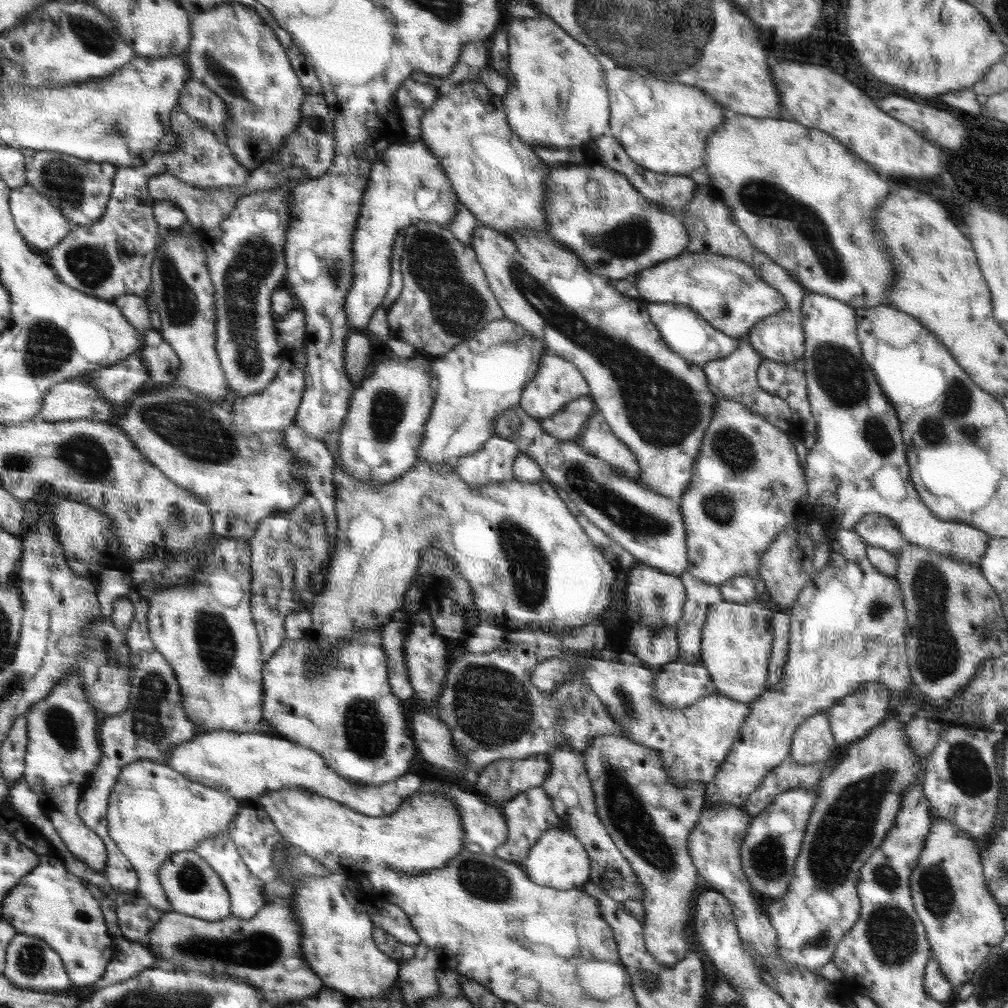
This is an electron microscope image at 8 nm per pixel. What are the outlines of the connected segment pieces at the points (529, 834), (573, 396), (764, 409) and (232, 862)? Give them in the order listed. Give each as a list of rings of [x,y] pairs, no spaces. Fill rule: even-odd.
[[[541,787],[530,788],[528,791],[516,795],[514,799],[501,805],[501,810],[506,817],[509,834],[507,842],[502,844],[494,854],[508,862],[522,864],[531,854],[531,849],[535,847],[535,844],[539,843],[539,839],[552,828],[566,827],[568,829],[564,820],[555,812],[551,797]]]
[[[545,349],[535,378],[524,387],[519,406],[535,418],[548,418],[560,412],[573,400],[579,399],[584,394],[589,394],[588,385],[587,379],[580,374],[580,370],[571,361],[564,360],[564,357]]]
[[[739,340],[737,349],[724,358],[716,359],[704,365],[709,386],[714,388],[722,397],[726,397],[760,413],[770,424],[776,425],[782,432],[787,433],[794,428],[794,416],[789,404],[779,396],[766,392],[760,388],[757,372],[764,357],[746,340]]]
[[[221,832],[218,836],[204,839],[193,850],[202,857],[223,879],[227,885],[227,891],[231,897],[231,914],[242,919],[250,919],[266,904],[265,883],[266,879],[257,877],[250,872],[246,863],[242,861],[237,847],[227,832]]]

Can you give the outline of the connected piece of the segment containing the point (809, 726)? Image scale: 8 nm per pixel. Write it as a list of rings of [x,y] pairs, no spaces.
[[[817,713],[794,732],[789,757],[798,764],[830,760],[839,750],[832,737],[828,716]]]

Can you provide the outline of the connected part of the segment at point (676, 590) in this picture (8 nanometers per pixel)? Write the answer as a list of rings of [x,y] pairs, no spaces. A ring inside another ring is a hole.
[[[641,564],[633,567],[627,576],[625,592],[625,611],[631,624],[646,625],[664,629],[666,626],[675,627],[682,616],[686,591],[678,575],[662,572],[660,569]]]

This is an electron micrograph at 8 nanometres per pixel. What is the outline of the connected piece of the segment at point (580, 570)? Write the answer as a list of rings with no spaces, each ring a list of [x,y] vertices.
[[[336,433],[325,440],[327,448],[330,449],[335,459],[332,480],[335,488],[337,545],[329,562],[323,591],[314,597],[314,606],[309,610],[311,612],[312,628],[310,628],[307,636],[314,644],[314,649],[311,652],[315,652],[318,648],[321,648],[321,650],[335,648],[335,646],[343,644],[343,640],[347,640],[347,638],[351,638],[351,636],[355,636],[363,630],[381,628],[390,621],[394,613],[403,607],[404,597],[411,587],[411,583],[414,582],[414,576],[418,574],[418,570],[422,566],[423,552],[427,551],[428,547],[442,549],[453,562],[453,567],[469,582],[475,595],[475,606],[481,613],[482,621],[489,619],[496,625],[504,624],[508,629],[529,628],[535,631],[550,631],[555,635],[566,635],[575,627],[584,627],[592,622],[597,622],[600,616],[606,612],[606,608],[610,606],[611,596],[614,594],[614,584],[616,584],[616,569],[612,564],[608,564],[601,550],[592,544],[589,536],[582,530],[578,521],[568,511],[564,501],[558,496],[551,481],[544,478],[542,481],[530,483],[520,482],[513,478],[508,482],[495,482],[481,488],[473,488],[458,475],[455,468],[446,464],[443,464],[443,466],[427,464],[426,460],[420,458],[420,461],[416,462],[410,471],[399,476],[398,479],[394,479],[385,485],[369,485],[353,479],[344,469],[336,466],[336,463],[338,463],[336,460],[339,460],[339,439],[339,434]]]

